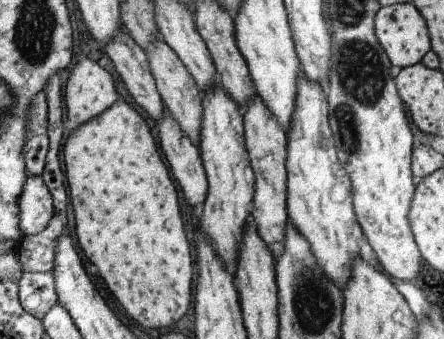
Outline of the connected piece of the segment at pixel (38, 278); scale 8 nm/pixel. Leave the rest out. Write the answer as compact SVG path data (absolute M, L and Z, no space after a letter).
M24 272L18 280L17 296L24 310L38 315L48 312L58 302L53 274Z

